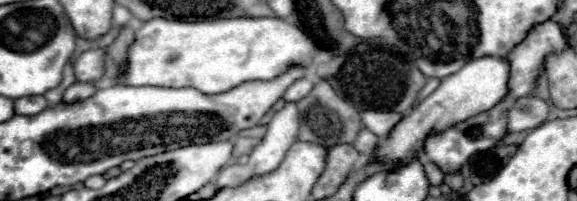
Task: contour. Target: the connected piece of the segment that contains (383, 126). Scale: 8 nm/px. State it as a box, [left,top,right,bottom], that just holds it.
[362,111,402,139]

